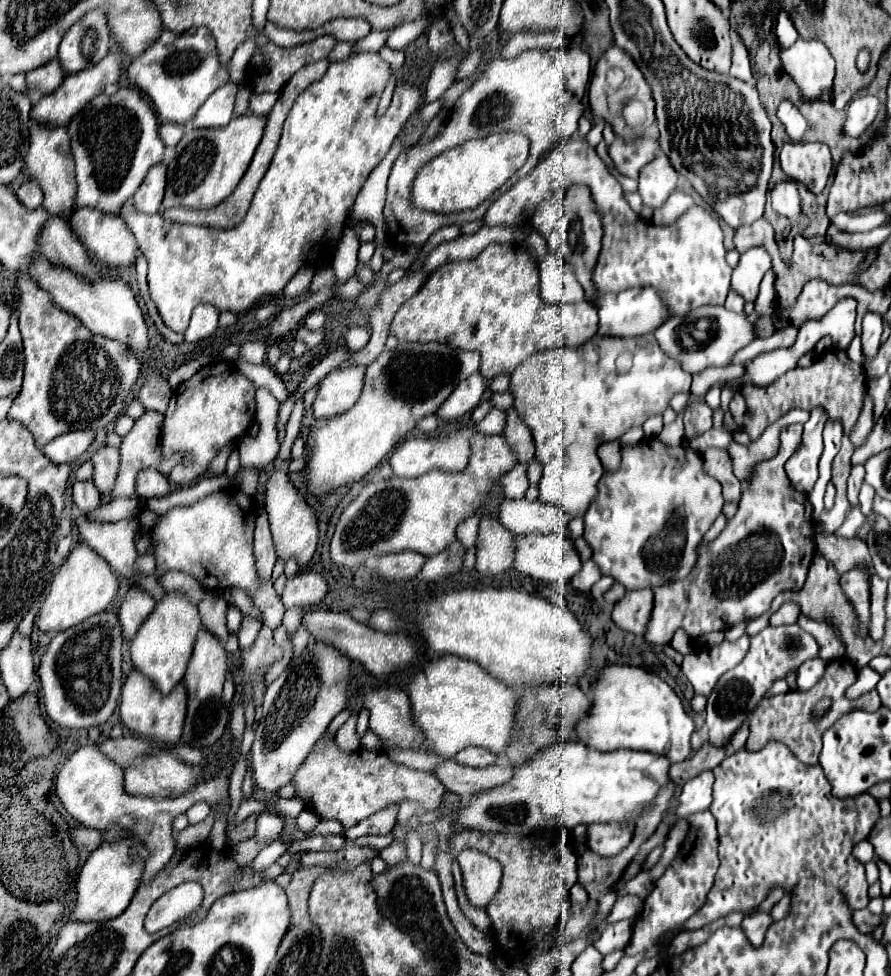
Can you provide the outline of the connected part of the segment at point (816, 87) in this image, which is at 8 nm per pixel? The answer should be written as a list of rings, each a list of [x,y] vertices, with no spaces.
[[[800,37],[780,58],[783,70],[809,99],[832,89],[835,61],[822,41]]]

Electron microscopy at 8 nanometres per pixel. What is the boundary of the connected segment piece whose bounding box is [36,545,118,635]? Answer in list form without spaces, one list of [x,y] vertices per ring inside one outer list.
[[[78,545],[70,551],[64,565],[58,569],[58,573],[52,579],[50,593],[38,613],[38,629],[44,633],[58,633],[64,629],[70,629],[78,625],[80,621],[88,619],[90,615],[102,613],[110,607],[110,601],[114,599],[118,591],[118,579],[114,577],[110,565],[106,559],[102,559],[94,549],[88,545]]]

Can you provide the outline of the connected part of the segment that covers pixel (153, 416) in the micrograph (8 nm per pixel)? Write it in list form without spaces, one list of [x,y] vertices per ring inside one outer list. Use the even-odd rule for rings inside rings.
[[[146,411],[132,427],[132,431],[124,437],[122,447],[120,447],[120,477],[116,483],[116,491],[106,499],[102,497],[102,503],[112,501],[114,497],[132,497],[132,489],[134,489],[134,481],[136,481],[136,471],[144,469],[144,467],[152,467],[164,475],[170,475],[172,467],[176,465],[176,461],[180,463],[180,453],[170,455],[170,457],[162,457],[162,449],[160,449],[160,429],[162,429],[162,415],[156,411]]]

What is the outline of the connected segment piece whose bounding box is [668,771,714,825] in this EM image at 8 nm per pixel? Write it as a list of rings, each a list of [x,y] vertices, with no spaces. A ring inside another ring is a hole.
[[[702,771],[694,779],[686,781],[676,799],[676,807],[668,815],[668,823],[674,825],[690,813],[708,809],[712,803],[712,783],[714,783],[712,771]]]

